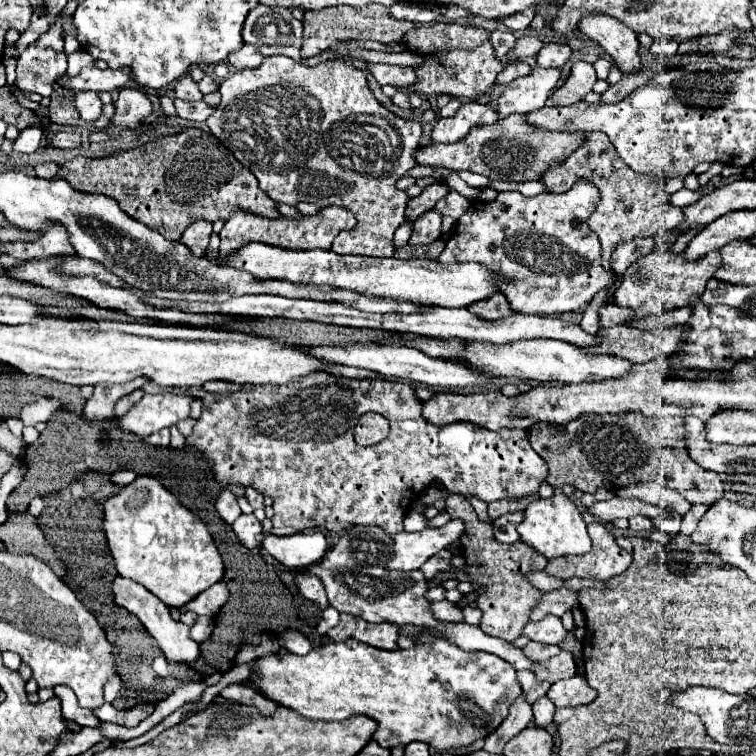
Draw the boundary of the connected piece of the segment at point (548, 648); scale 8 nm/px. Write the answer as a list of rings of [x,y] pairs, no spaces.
[[[530,641],[524,651],[528,651],[528,655],[532,659],[538,659],[538,661],[548,661],[550,657],[558,655],[560,653],[560,647],[558,645],[544,645],[544,643],[536,643],[536,641]]]

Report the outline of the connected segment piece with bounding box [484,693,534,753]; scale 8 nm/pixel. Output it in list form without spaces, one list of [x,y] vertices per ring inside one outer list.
[[[522,693],[512,705],[510,705],[510,713],[508,717],[500,723],[500,727],[488,735],[486,743],[484,743],[484,749],[490,751],[490,753],[502,753],[504,745],[516,737],[520,731],[524,731],[530,721],[532,721],[532,705],[526,701],[526,693]]]

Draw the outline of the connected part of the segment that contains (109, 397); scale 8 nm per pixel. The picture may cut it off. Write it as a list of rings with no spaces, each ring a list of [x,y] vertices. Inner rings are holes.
[[[142,377],[122,385],[96,385],[94,395],[90,397],[90,401],[86,401],[84,415],[88,419],[110,419],[114,417],[114,405],[118,403],[118,399],[140,387],[142,387]]]

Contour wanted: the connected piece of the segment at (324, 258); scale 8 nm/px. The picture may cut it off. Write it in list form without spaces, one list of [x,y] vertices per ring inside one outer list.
[[[248,243],[228,255],[224,265],[242,269],[256,279],[286,279],[290,283],[330,285],[348,289],[366,297],[410,301],[418,305],[468,307],[478,299],[490,297],[498,287],[492,283],[492,273],[480,263],[450,263],[442,265],[430,259],[396,259],[396,257],[366,257],[366,255],[338,255],[332,249],[292,251],[266,243]]]

